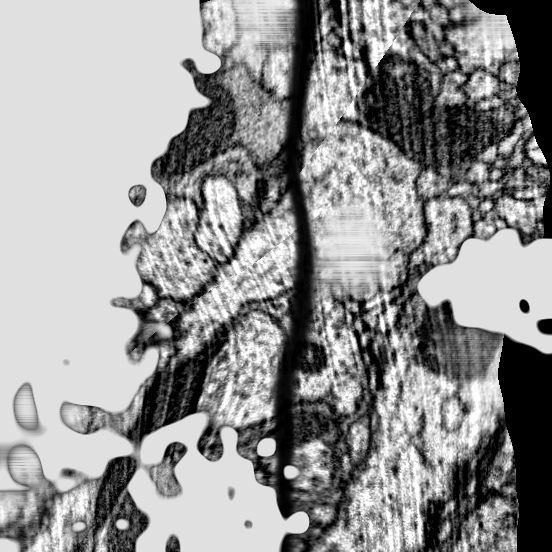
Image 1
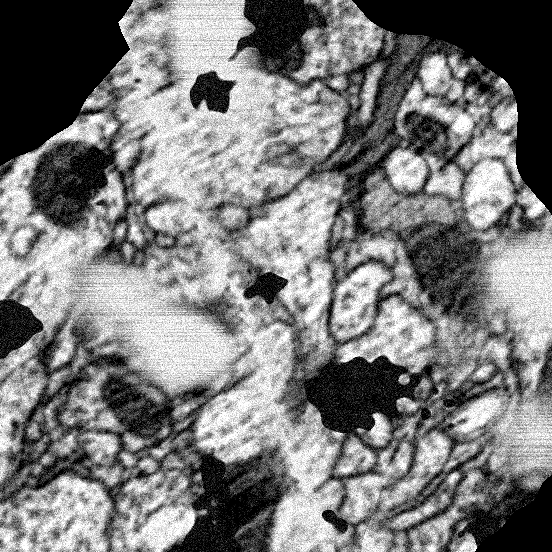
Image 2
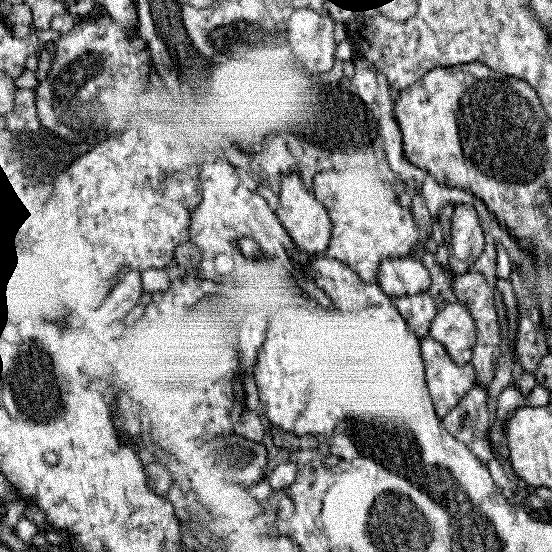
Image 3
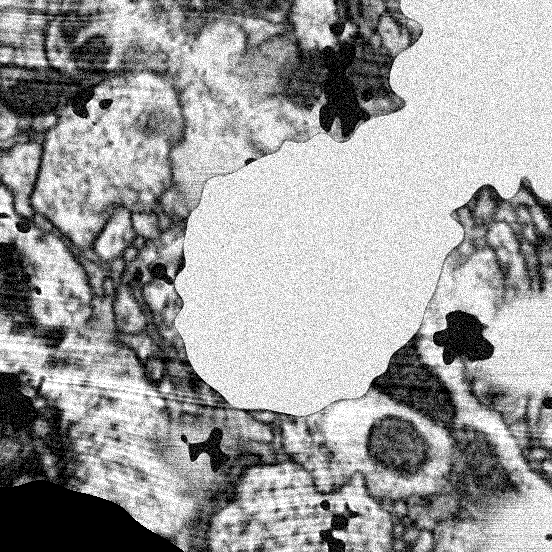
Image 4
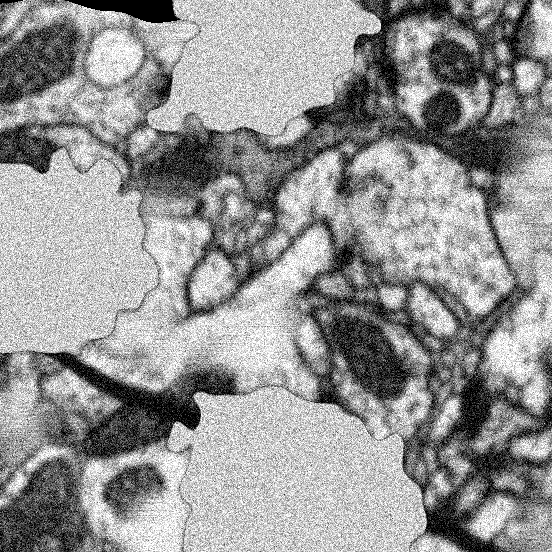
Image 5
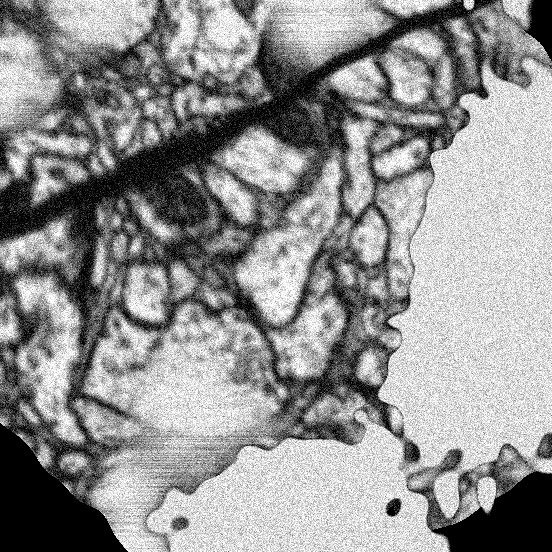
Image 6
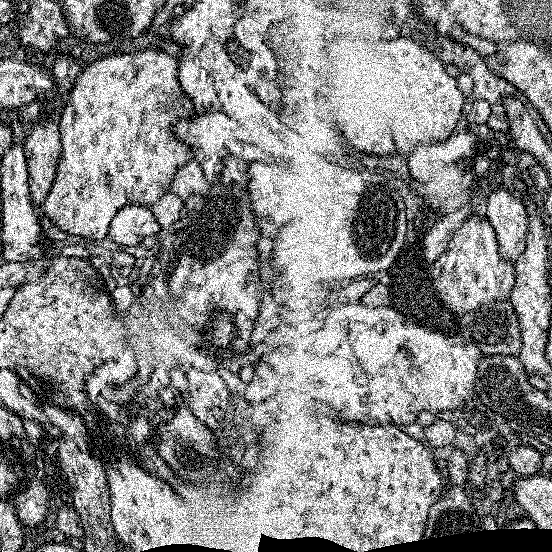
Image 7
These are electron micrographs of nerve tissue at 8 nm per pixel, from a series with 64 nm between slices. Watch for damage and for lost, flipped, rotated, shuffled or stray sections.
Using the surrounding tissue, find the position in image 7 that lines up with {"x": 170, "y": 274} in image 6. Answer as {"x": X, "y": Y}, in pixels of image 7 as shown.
{"x": 159, "y": 216}

